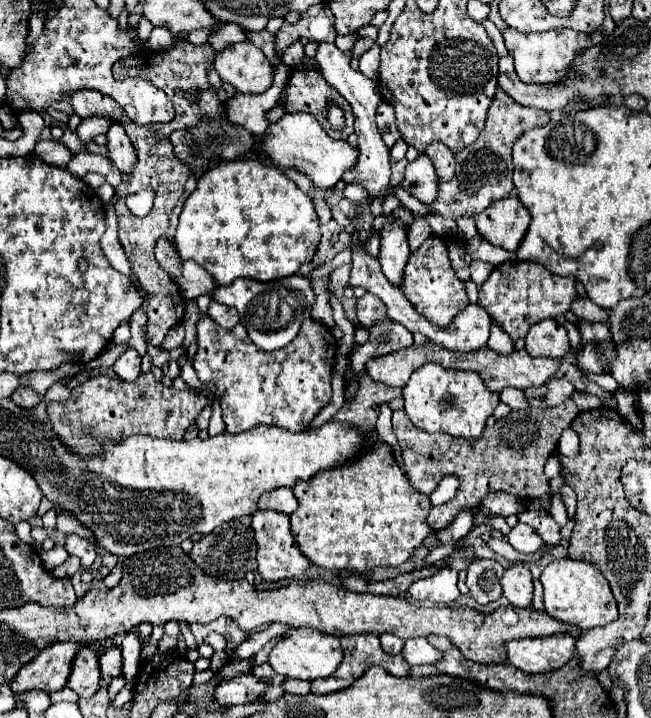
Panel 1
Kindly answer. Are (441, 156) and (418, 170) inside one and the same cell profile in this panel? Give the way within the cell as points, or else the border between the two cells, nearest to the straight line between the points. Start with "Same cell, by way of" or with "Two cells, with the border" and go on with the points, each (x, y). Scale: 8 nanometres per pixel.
Two cells, with the border (425, 153), (430, 157), (430, 160), (434, 165), (436, 174), (439, 178), (439, 182)

